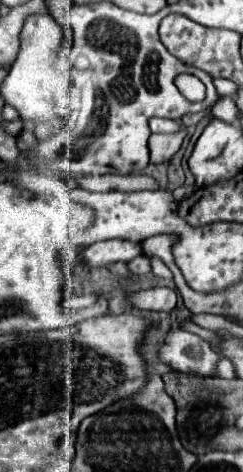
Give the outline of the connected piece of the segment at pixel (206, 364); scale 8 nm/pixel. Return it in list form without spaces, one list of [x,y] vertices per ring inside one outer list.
[[[173,330],[167,332],[159,356],[179,372],[189,372],[197,376],[215,376],[217,362],[221,360],[217,352],[211,350],[211,346],[201,340],[199,336],[185,332],[185,330]]]

